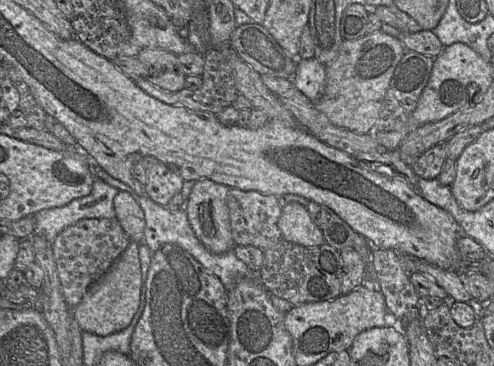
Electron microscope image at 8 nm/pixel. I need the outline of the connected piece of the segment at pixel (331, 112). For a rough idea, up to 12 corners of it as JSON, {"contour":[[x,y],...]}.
{"contour":[[381,30],[344,39],[316,108],[373,132],[405,52]]}

